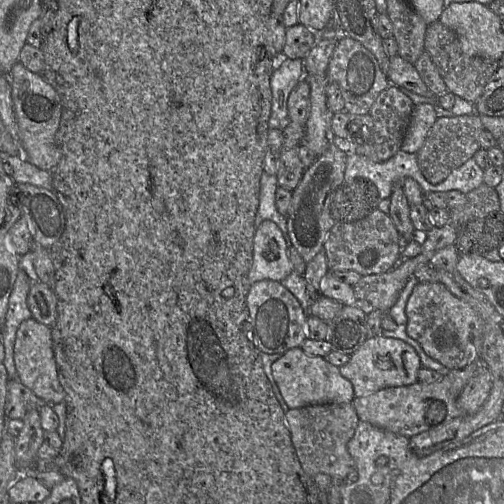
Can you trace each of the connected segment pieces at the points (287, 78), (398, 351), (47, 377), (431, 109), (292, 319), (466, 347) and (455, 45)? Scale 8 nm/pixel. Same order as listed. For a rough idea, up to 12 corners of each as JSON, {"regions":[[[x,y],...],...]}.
{"regions":[[[304,60],[277,63],[271,79],[269,129],[290,122],[287,102],[305,75]],[[368,338],[339,367],[356,397],[418,382],[409,344]],[[50,327],[16,332],[17,380],[44,404],[64,403]],[[416,104],[400,151],[417,154],[438,119],[436,105]],[[280,282],[252,284],[246,332],[261,353],[307,339],[309,314]],[[418,283],[406,332],[448,370],[480,358],[483,318],[442,283]],[[429,24],[425,51],[448,90],[472,103],[500,61],[466,54],[456,33]]]}

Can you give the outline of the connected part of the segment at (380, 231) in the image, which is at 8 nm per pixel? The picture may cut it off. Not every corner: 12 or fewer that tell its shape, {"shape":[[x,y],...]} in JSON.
{"shape":[[383,208],[336,222],[323,250],[331,273],[368,276],[401,261]]}

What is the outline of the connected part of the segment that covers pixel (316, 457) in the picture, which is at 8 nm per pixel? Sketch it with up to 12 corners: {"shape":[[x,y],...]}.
{"shape":[[352,403],[294,408],[285,418],[309,476],[357,471],[347,448]]}

